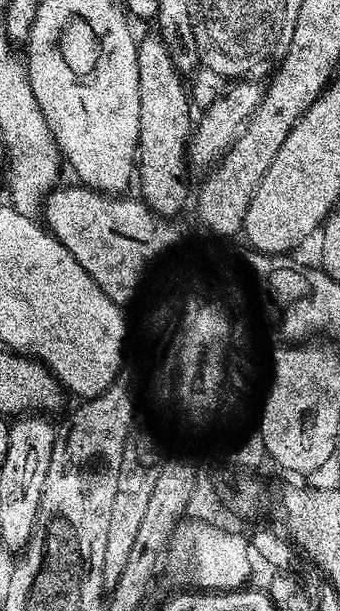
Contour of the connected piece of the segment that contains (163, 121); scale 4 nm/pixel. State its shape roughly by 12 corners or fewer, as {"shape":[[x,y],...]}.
{"shape":[[157,32],[137,39],[141,201],[186,206],[192,99]]}

